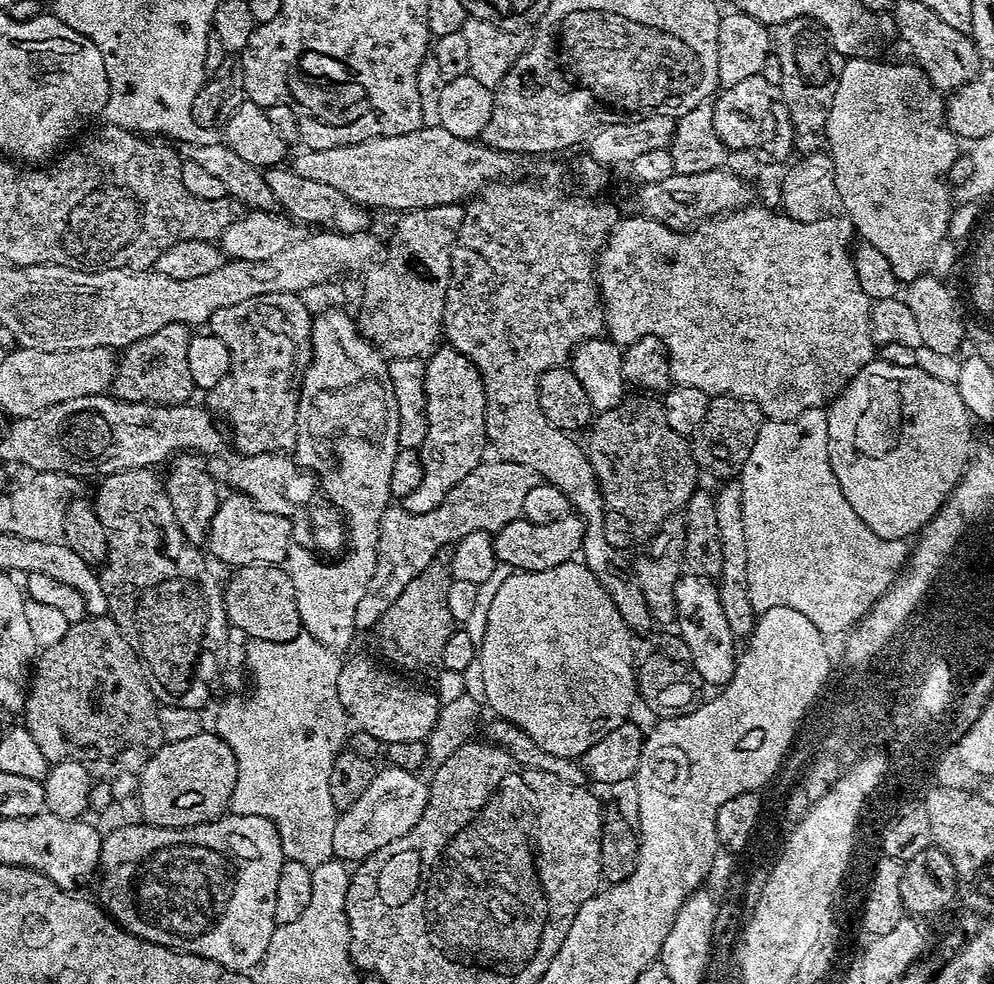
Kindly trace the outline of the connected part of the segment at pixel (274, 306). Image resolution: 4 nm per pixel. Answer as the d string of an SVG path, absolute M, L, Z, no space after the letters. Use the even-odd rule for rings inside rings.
M294 292L286 294L262 294L258 298L249 298L246 302L237 302L234 306L222 306L222 310L218 310L211 318L210 332L211 335L222 338L222 342L226 342L226 346L232 354L232 364L228 367L228 373L222 378L222 382L218 382L218 386L210 389L210 396L216 403L215 411L217 413L224 412L226 419L232 423L232 436L236 439L235 447L239 449L243 455L258 455L263 452L283 453L288 450L292 443L296 440L296 423L302 420L302 389L306 383L308 376L308 365L312 363L312 323L314 321L313 313L308 312L301 297Z

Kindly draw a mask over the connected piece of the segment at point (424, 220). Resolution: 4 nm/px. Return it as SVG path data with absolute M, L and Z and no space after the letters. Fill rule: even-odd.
M463 203L413 208L412 211L403 213L397 219L400 221L392 232L392 241L388 244L388 257L384 261L381 259L367 273L368 281L364 284L364 317L359 317L358 324L364 336L389 357L424 358L437 347L436 339L443 328L445 331L446 317L450 312L450 289L454 284L452 250L465 219L466 208Z

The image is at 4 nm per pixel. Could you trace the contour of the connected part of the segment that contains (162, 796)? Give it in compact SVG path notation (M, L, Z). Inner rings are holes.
M205 730L190 738L169 740L149 758L138 776L143 819L161 826L187 826L202 824L205 820L215 820L229 811L238 772L234 750L215 731Z

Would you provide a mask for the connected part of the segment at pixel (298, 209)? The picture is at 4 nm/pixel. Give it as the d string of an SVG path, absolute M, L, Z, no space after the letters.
M288 166L269 168L265 171L265 176L267 185L274 191L277 205L282 208L284 206L285 213L299 223L316 224L312 226L344 235L364 232L371 227L369 211L363 205L346 198L341 191L335 190L334 186L305 178Z

